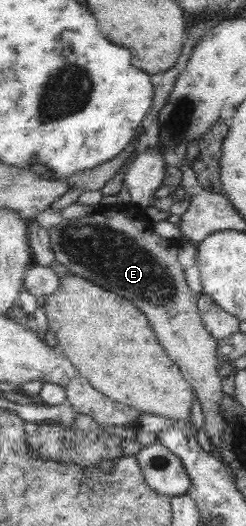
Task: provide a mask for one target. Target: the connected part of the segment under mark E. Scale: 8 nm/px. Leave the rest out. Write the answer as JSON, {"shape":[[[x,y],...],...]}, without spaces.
{"shape":[[[97,203],[95,213],[91,216],[63,220],[60,225],[53,227],[48,233],[56,260],[65,264],[69,268],[70,274],[87,279],[91,284],[130,300],[149,319],[157,340],[166,350],[170,359],[180,368],[185,380],[190,384],[194,397],[201,405],[205,422],[201,430],[207,432],[216,454],[218,448],[223,445],[223,430],[225,430],[225,421],[223,421],[223,397],[225,394],[221,386],[222,378],[217,373],[216,346],[218,340],[213,338],[203,326],[196,305],[196,293],[187,286],[183,267],[177,261],[177,248],[171,246],[169,239],[159,237],[153,231],[153,225],[144,216],[144,209],[133,203],[126,205]]]}

